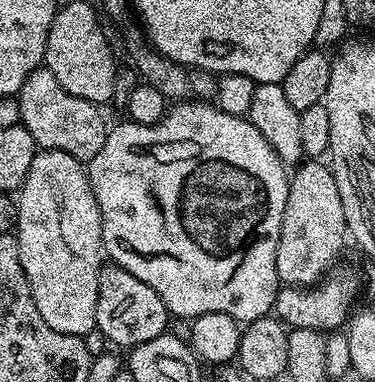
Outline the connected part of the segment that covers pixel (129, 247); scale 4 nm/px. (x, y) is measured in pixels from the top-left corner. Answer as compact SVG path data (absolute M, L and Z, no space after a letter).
M212 101L177 102L169 106L154 125L123 122L117 127L107 128L102 149L98 149L98 153L94 153L94 157L86 163L89 183L101 211L101 237L107 258L115 266L126 269L126 273L134 273L138 281L146 281L146 285L150 285L150 289L154 289L154 293L162 297L169 316L176 318L177 315L180 319L191 321L202 313L226 313L241 325L265 318L275 308L276 295L282 286L278 277L276 254L282 229L282 213L286 213L290 178L285 163L278 157L278 153L274 153L274 149L270 149L270 141L266 141L266 137L262 137L262 133L258 133L258 129L245 116L223 112Z

